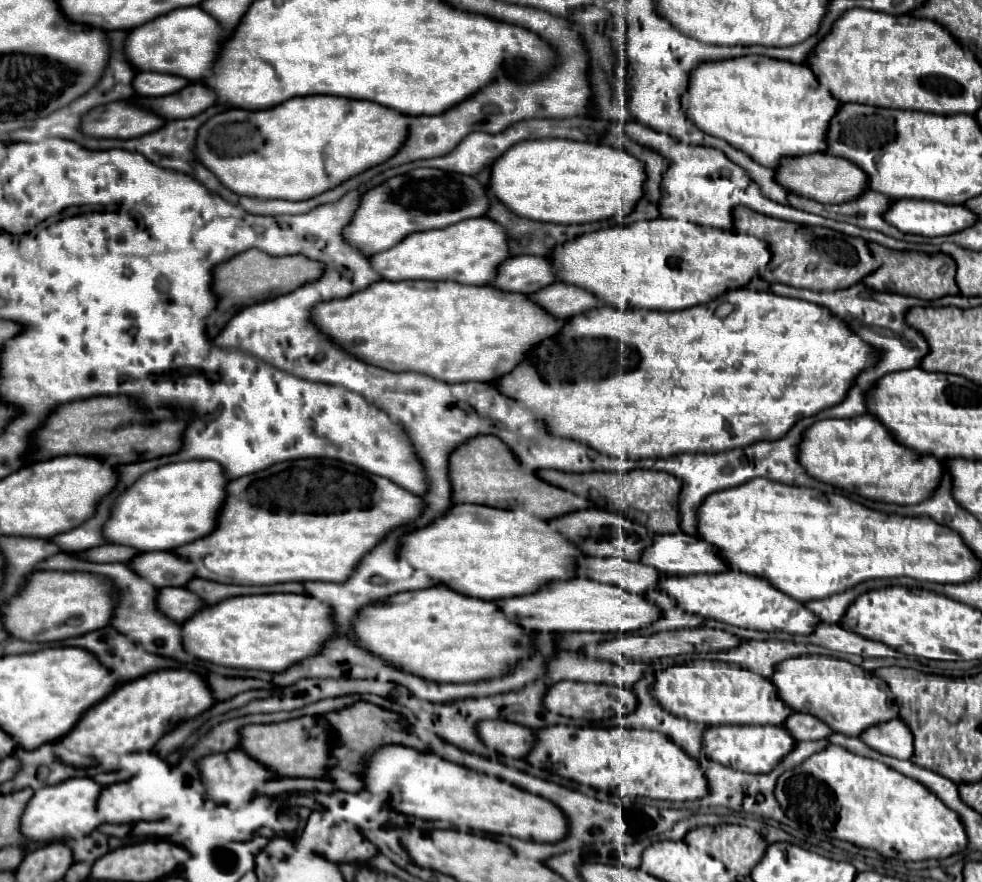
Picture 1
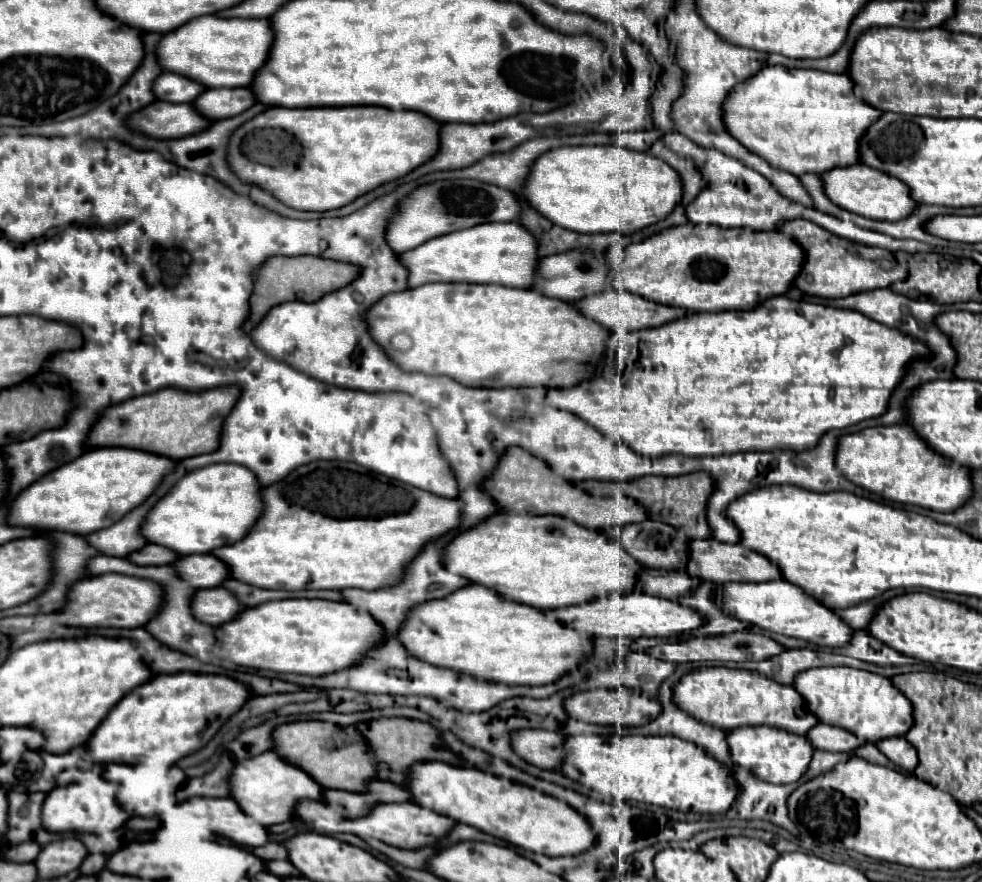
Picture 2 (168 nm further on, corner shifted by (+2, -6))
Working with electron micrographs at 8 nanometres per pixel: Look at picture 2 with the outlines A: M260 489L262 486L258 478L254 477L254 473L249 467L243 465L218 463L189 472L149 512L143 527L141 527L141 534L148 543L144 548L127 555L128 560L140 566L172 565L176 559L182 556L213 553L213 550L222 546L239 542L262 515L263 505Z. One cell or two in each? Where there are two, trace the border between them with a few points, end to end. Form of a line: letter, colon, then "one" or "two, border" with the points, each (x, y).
A: two, border (148, 543), (164, 545), (182, 555)

